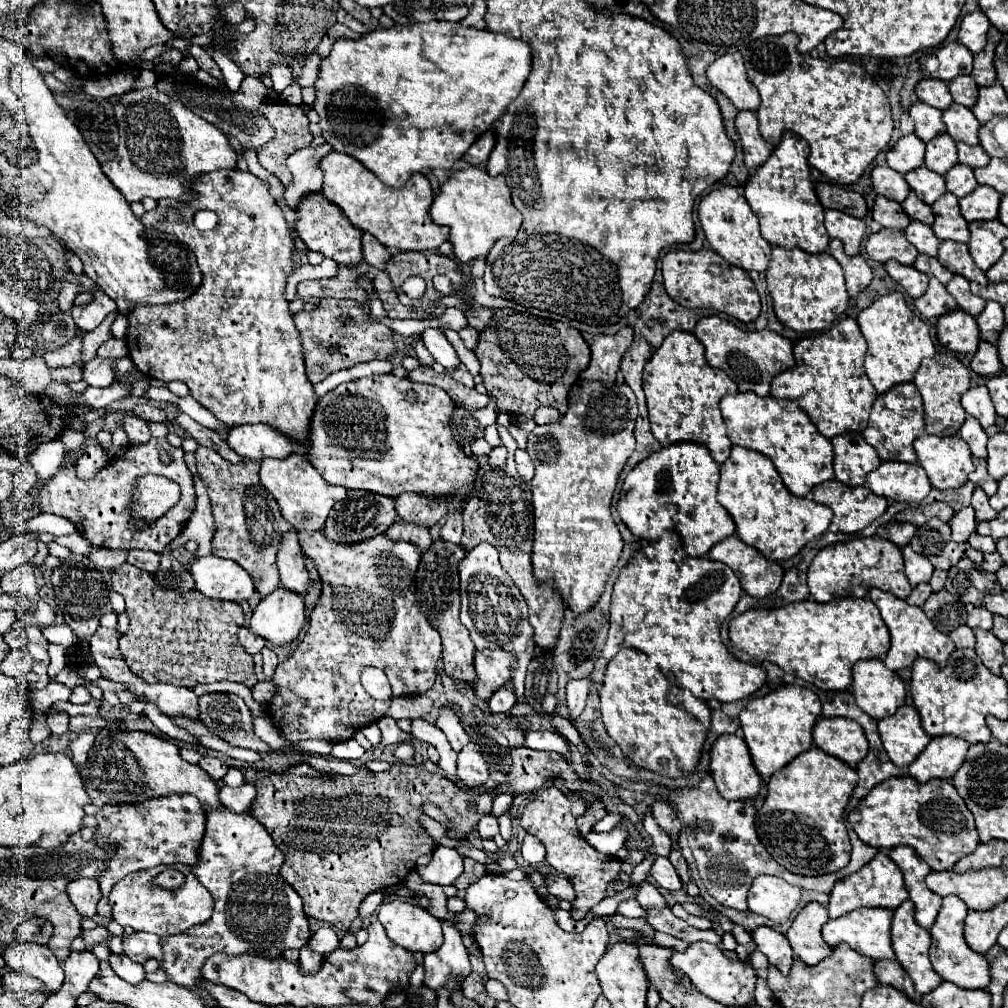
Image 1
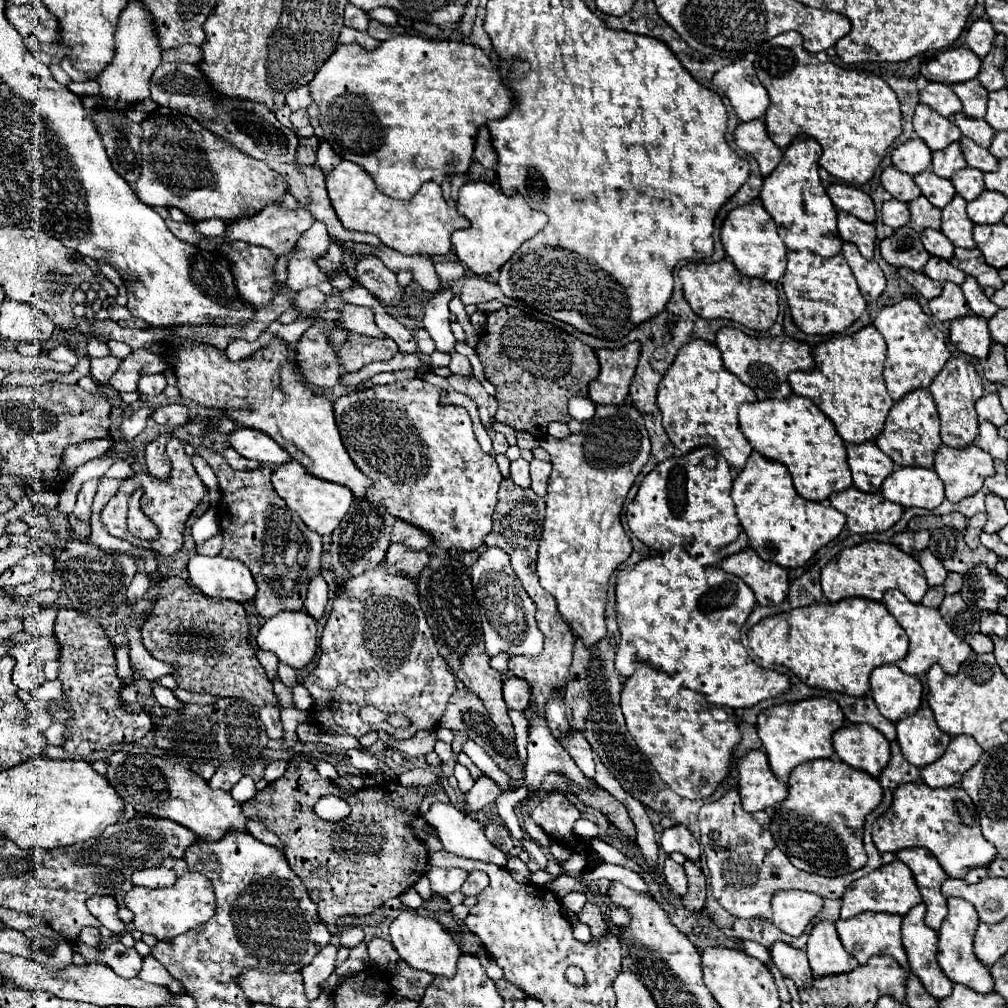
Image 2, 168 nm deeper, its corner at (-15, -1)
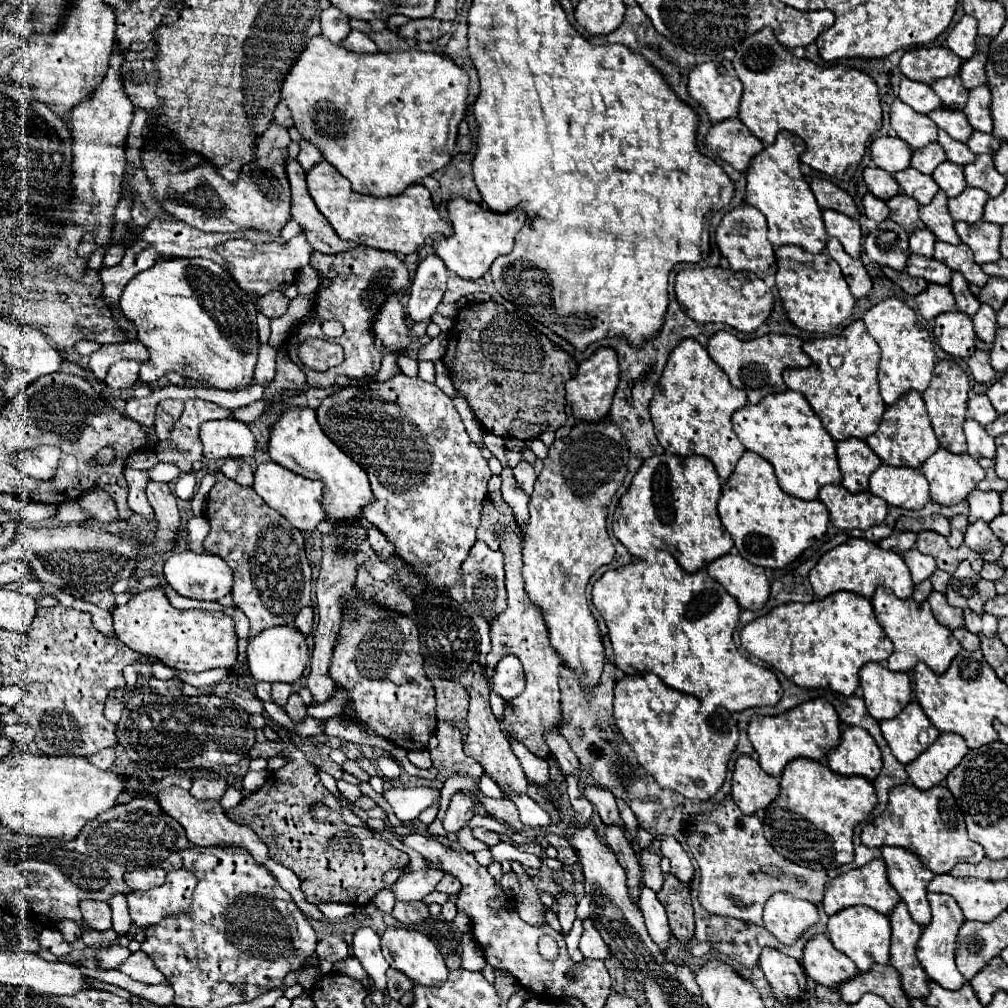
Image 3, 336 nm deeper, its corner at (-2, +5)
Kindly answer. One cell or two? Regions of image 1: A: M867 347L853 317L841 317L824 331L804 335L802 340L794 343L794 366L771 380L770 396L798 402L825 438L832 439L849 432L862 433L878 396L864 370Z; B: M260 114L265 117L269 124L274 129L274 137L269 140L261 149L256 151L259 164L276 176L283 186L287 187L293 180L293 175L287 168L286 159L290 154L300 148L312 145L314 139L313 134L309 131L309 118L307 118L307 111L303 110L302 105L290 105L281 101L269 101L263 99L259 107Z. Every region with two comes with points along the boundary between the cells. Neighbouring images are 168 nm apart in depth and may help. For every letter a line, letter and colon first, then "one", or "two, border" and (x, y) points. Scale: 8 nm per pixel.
A: one
B: one

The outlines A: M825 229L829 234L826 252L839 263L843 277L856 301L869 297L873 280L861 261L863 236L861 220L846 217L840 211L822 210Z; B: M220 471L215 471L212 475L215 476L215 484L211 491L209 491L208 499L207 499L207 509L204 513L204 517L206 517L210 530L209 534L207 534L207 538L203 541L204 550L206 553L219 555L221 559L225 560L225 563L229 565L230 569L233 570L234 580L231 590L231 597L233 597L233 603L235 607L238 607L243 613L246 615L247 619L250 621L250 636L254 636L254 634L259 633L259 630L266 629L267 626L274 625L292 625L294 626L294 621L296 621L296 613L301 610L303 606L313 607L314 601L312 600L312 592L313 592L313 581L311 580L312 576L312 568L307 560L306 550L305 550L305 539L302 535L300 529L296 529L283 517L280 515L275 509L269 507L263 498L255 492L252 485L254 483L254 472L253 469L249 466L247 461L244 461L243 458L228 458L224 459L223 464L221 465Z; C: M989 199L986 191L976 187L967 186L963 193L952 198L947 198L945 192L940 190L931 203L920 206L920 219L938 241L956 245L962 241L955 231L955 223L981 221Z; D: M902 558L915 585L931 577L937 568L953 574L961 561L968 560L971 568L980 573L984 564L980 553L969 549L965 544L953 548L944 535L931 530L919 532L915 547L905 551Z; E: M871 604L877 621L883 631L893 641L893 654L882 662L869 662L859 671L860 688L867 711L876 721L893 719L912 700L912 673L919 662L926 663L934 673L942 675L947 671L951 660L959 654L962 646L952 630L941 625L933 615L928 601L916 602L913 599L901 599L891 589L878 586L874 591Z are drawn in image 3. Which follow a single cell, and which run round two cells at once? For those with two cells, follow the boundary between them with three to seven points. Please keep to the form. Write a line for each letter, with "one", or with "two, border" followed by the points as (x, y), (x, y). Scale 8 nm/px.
A: two, border (829, 238), (834, 237), (851, 256), (859, 258)
B: two, border (220, 471), (228, 478), (251, 486)
C: two, border (948, 198), (947, 208), (950, 215), (956, 221)
D: two, border (915, 546), (920, 552), (929, 554), (938, 567)
E: two, border (885, 663), (892, 670), (911, 673)

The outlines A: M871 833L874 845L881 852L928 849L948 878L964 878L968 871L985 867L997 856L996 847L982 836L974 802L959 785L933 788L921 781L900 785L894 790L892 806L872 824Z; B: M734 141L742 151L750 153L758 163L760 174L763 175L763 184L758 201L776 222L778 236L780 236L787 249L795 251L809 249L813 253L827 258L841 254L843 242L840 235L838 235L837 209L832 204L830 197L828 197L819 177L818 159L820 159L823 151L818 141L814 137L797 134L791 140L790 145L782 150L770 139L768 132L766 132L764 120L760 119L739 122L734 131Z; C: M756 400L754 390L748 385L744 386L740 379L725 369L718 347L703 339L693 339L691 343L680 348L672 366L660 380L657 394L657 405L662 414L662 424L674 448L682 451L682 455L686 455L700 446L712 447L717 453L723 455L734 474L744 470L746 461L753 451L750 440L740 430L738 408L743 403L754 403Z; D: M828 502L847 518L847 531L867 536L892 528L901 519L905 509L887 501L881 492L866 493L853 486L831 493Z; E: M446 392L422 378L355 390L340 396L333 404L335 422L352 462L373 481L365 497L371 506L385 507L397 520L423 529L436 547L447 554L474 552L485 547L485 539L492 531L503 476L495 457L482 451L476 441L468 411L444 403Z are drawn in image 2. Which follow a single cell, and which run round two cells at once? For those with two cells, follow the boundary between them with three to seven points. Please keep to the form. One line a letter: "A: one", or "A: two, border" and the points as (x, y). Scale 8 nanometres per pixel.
A: one
B: two, border (783, 150), (779, 163), (768, 174), (763, 176)
C: one
D: one
E: one

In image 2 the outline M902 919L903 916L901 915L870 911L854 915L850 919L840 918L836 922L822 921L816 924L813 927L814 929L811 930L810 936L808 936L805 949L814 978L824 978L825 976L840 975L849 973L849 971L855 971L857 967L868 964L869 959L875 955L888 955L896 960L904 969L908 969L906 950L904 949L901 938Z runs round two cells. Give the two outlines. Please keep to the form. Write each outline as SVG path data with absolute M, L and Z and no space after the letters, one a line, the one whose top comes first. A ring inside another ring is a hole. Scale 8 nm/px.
M865 912L854 915L850 919L842 919L835 922L840 941L846 951L856 958L859 966L868 964L869 959L875 955L888 955L892 957L904 969L908 969L906 950L902 944L901 926L903 916L884 912Z
M822 921L813 928L805 953L814 978L849 973L859 967L856 958L842 945L835 922Z

